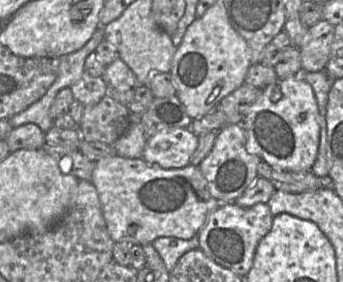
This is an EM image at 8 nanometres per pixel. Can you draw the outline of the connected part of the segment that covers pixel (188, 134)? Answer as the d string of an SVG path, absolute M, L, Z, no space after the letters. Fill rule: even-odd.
M164 128L149 136L143 159L165 169L179 169L191 162L199 136L189 128Z

